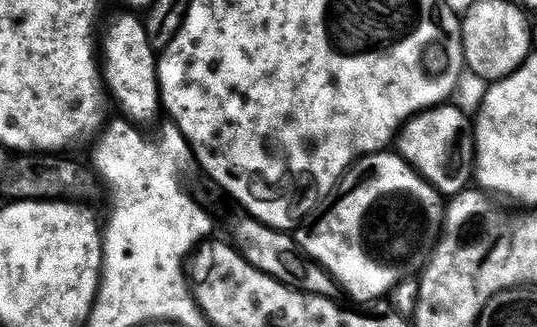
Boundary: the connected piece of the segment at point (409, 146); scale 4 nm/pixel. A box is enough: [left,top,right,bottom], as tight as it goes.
[396,102,475,198]

